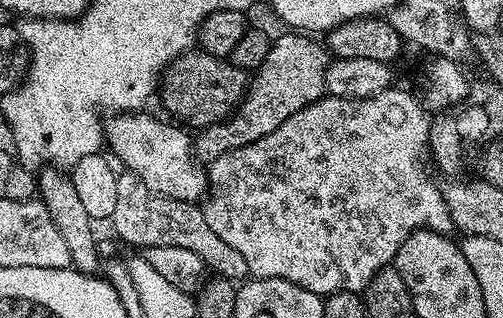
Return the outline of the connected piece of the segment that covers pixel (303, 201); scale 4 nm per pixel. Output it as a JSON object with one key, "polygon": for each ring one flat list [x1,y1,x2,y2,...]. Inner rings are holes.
{"polygon":[[397,88,385,90,371,98,323,96,300,108,300,112,288,116,288,120,284,120,284,124,280,124,276,132,268,132,268,136,260,140,244,144,244,148,224,152,224,156,220,156,208,166,209,194,201,207,204,220,208,220,208,228,212,228,212,232,216,232,216,236,220,236,224,244,236,248,236,252,244,256,244,264,248,264,250,274,255,279,283,278,308,288,308,292,323,296,340,293,342,290,352,293,365,291,376,272,393,263,396,252,412,232,425,228,435,230,438,234,449,235,455,229,442,190,430,179,430,174,422,163,422,153,423,156,427,153,430,141,430,118,425,105,415,95,414,98,408,91]]}

